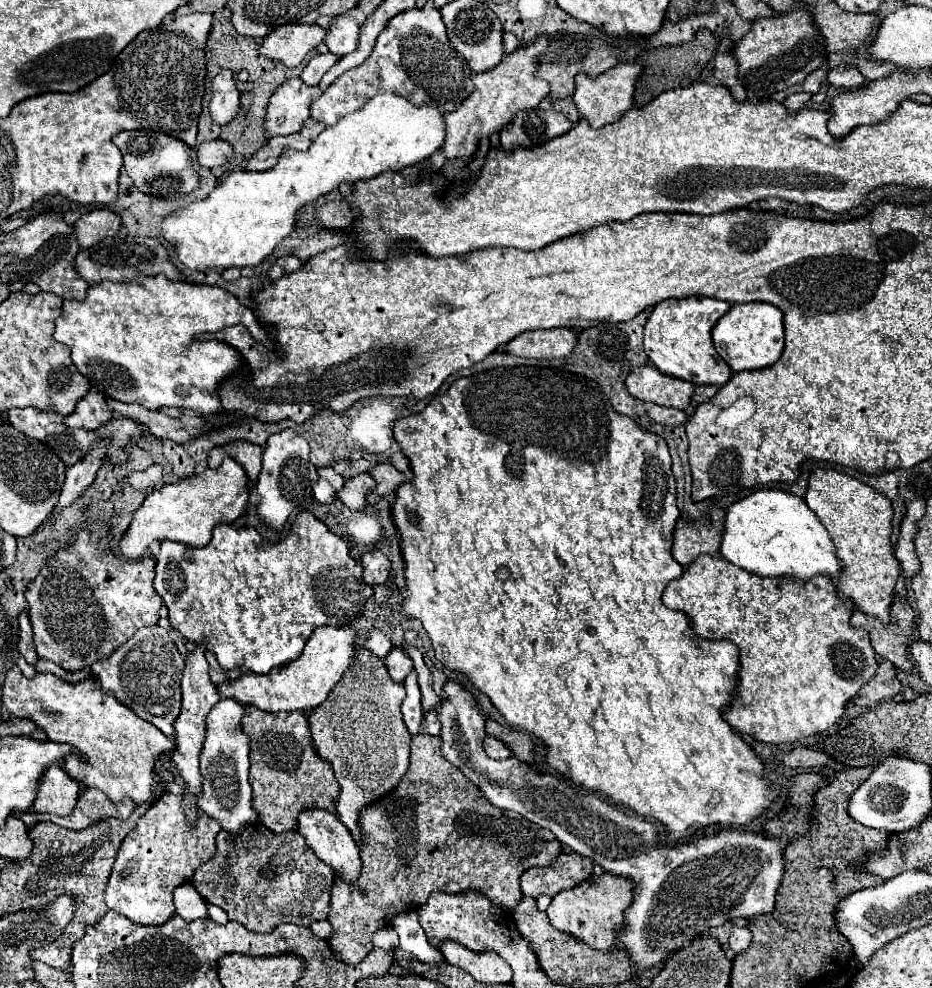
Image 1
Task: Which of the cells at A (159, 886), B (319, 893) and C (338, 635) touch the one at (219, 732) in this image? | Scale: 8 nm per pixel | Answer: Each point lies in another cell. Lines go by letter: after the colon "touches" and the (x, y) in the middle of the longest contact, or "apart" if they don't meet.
A: touches (211, 817)
B: touches (239, 828)
C: touches (235, 700)

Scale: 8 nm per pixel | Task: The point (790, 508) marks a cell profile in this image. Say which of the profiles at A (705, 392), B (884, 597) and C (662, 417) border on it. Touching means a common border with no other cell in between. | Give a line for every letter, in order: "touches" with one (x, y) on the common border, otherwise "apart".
A: apart
B: touches (828, 534)
C: apart

